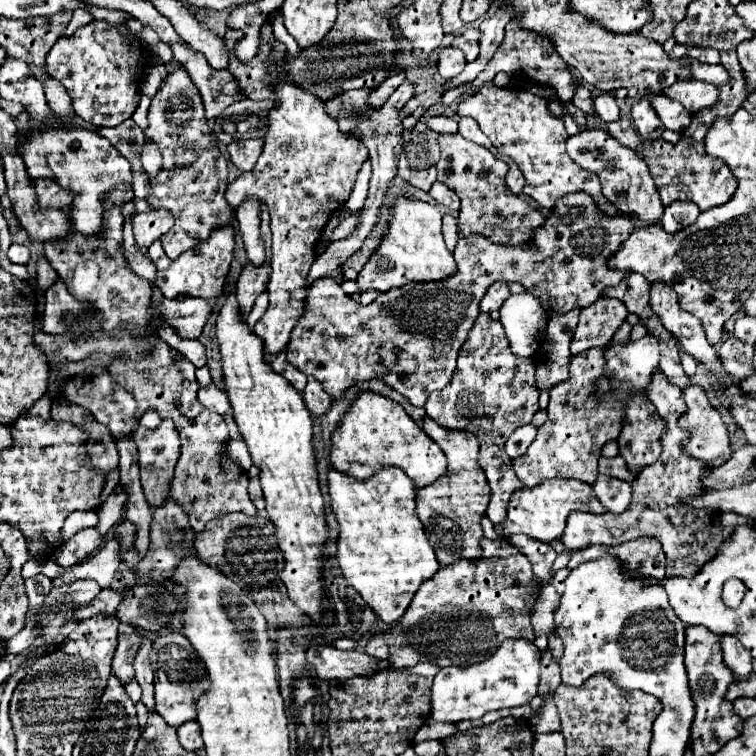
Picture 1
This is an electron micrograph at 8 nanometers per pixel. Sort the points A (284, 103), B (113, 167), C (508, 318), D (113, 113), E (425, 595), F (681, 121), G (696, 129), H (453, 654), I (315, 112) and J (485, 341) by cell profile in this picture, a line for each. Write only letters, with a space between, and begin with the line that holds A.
A I
B
C
D
E H
F
G
J

